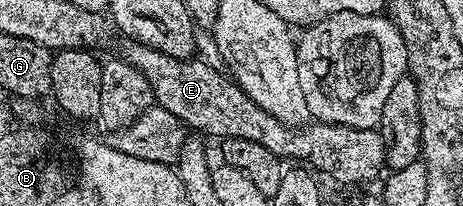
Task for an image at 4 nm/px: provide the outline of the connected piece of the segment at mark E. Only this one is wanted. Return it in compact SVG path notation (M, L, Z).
M127 42L124 45L122 59L139 70L145 76L145 82L153 86L155 104L169 110L169 114L177 117L188 129L196 128L197 131L204 132L199 133L204 137L232 136L246 138L248 142L261 142L261 146L265 146L269 154L278 156L280 160L302 162L316 173L324 172L329 179L336 180L339 184L359 184L362 180L378 181L384 175L387 159L383 134L375 128L349 128L340 124L318 122L310 122L303 127L281 124L257 106L218 67L207 65L200 58L169 58L169 54L161 54L161 50L153 50L144 44Z

